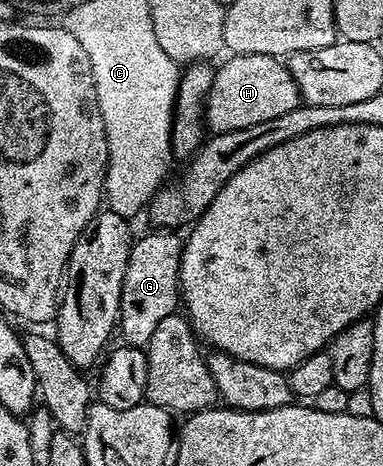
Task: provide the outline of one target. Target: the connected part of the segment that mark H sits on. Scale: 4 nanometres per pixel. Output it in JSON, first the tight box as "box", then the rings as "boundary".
{"box":[203,54,300,133],"boundary":[[[231,54],[226,58],[228,60],[223,65],[215,68],[215,77],[209,86],[209,94],[203,105],[203,119],[212,133],[245,130],[245,126],[257,126],[257,122],[269,122],[269,118],[278,118],[300,104],[299,91],[280,57],[265,54],[244,56]]]}

